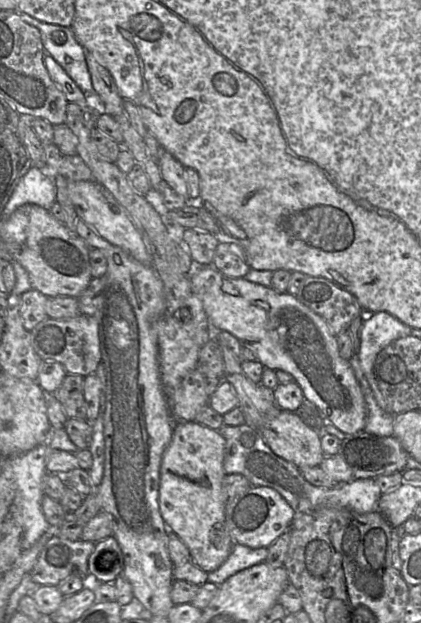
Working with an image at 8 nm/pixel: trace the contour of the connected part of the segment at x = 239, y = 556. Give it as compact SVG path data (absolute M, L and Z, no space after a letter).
M234 544L231 553L222 565L215 571L209 572L207 582L222 584L237 572L265 561L268 548L250 548L241 544Z

